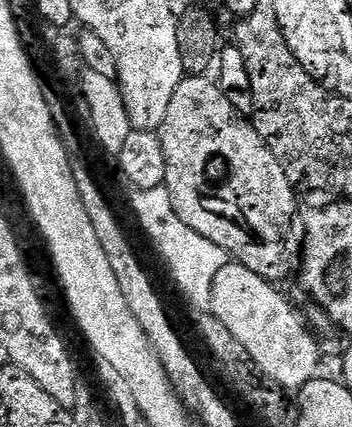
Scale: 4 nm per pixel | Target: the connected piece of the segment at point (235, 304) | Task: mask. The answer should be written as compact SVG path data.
M230 262L215 274L215 282L211 286L211 302L209 308L211 315L219 318L239 342L243 342L243 347L247 349L247 354L271 378L277 385L286 390L300 390L307 382L311 382L318 375L317 363L321 360L321 352L317 349L317 340L309 333L307 325L301 321L301 316L276 292L274 285L270 281L259 278L251 270L247 270L239 263Z

